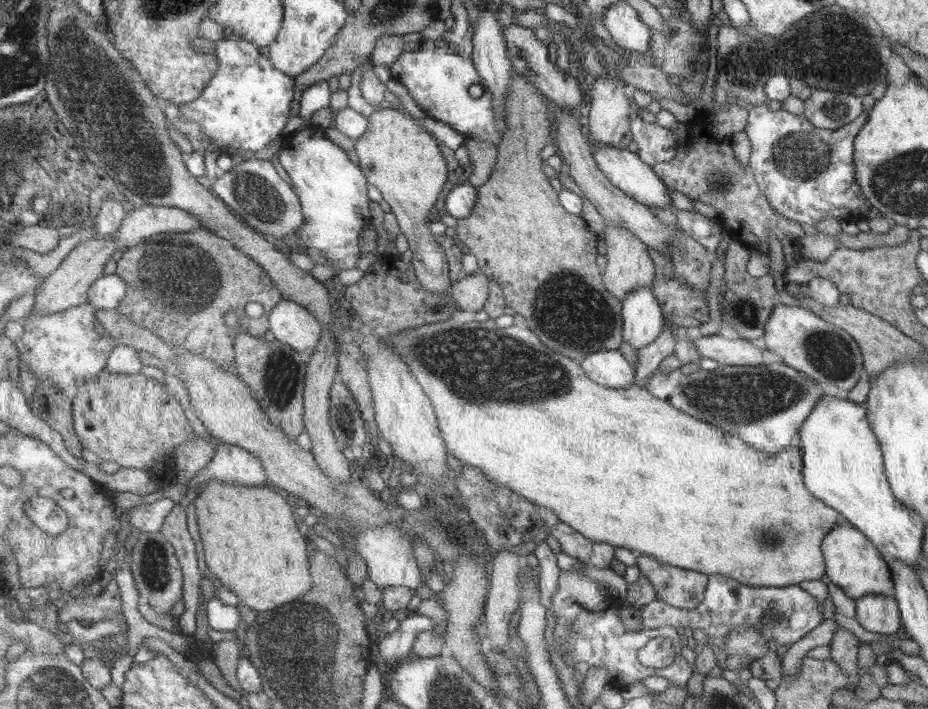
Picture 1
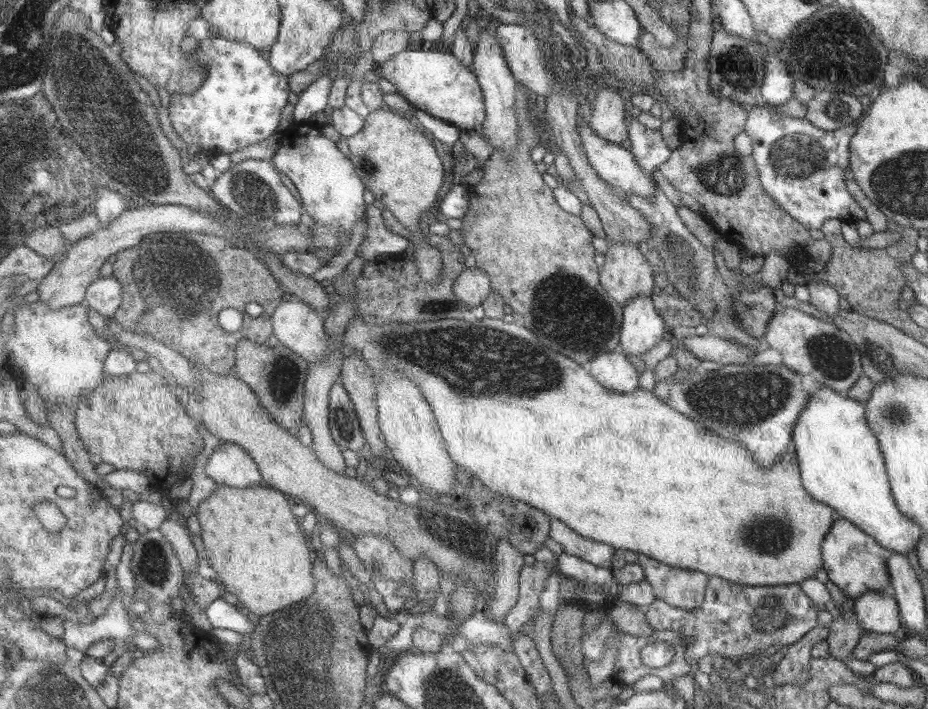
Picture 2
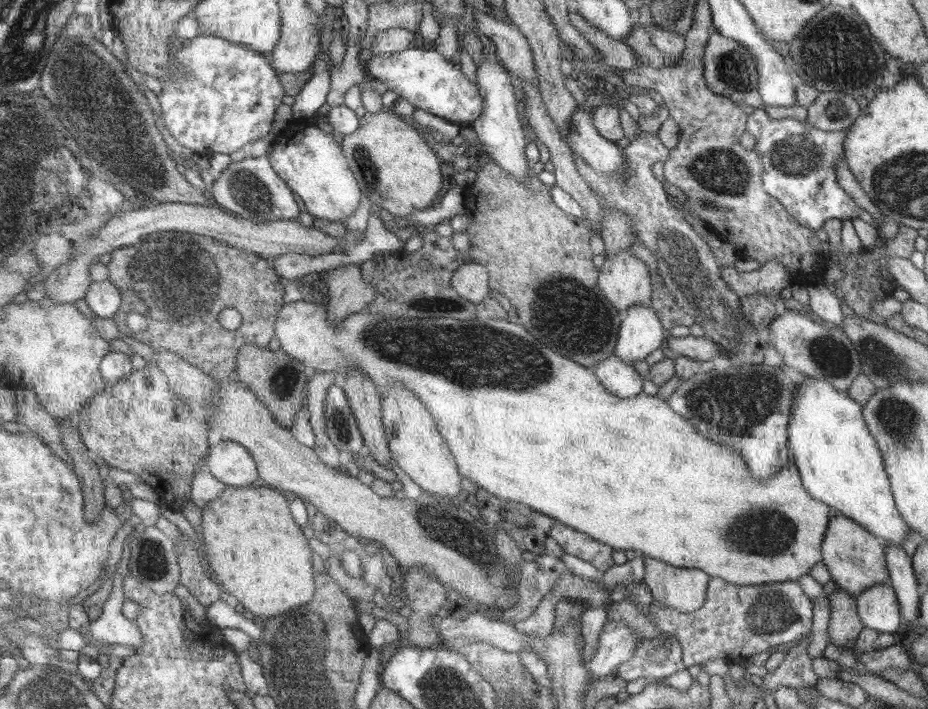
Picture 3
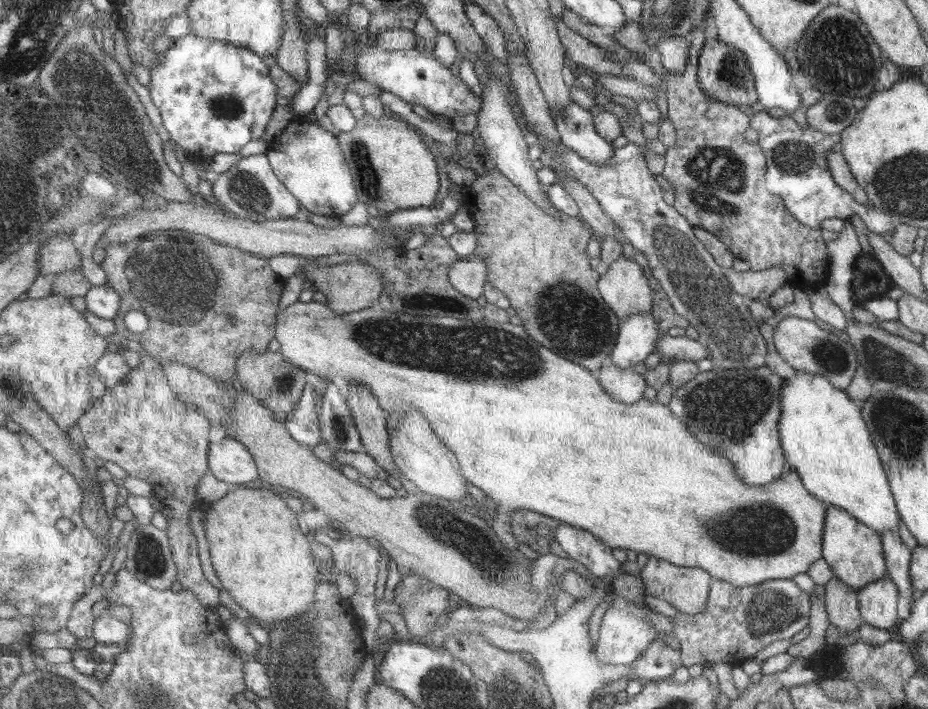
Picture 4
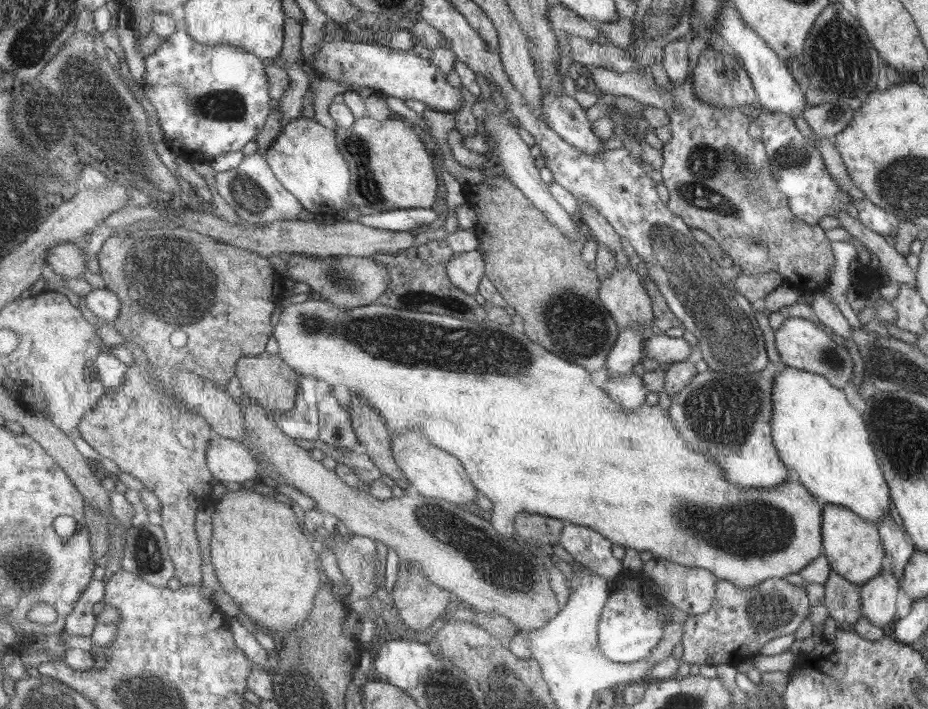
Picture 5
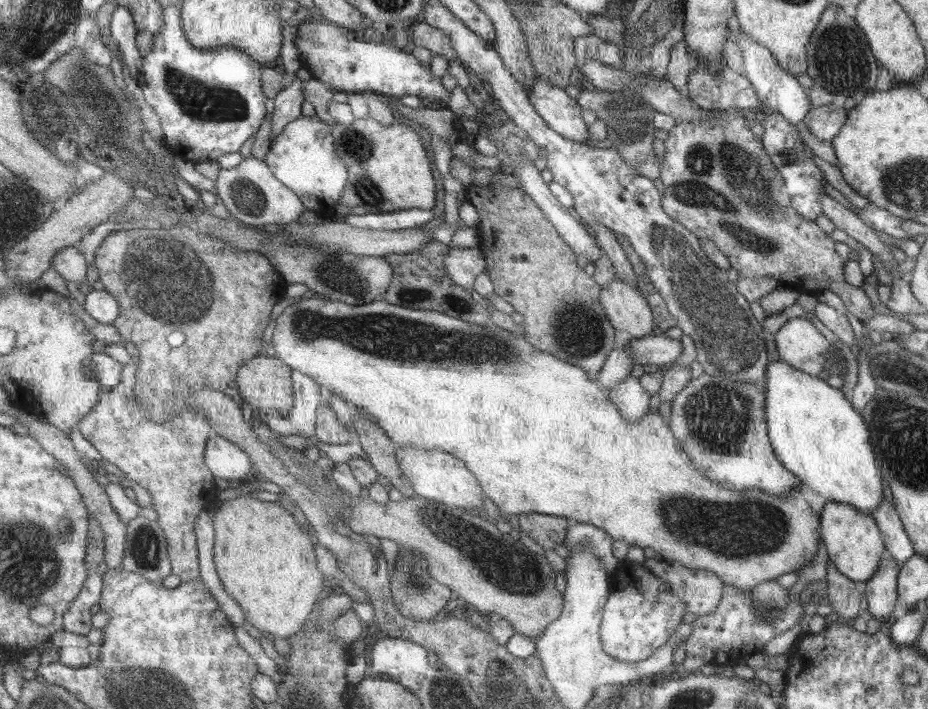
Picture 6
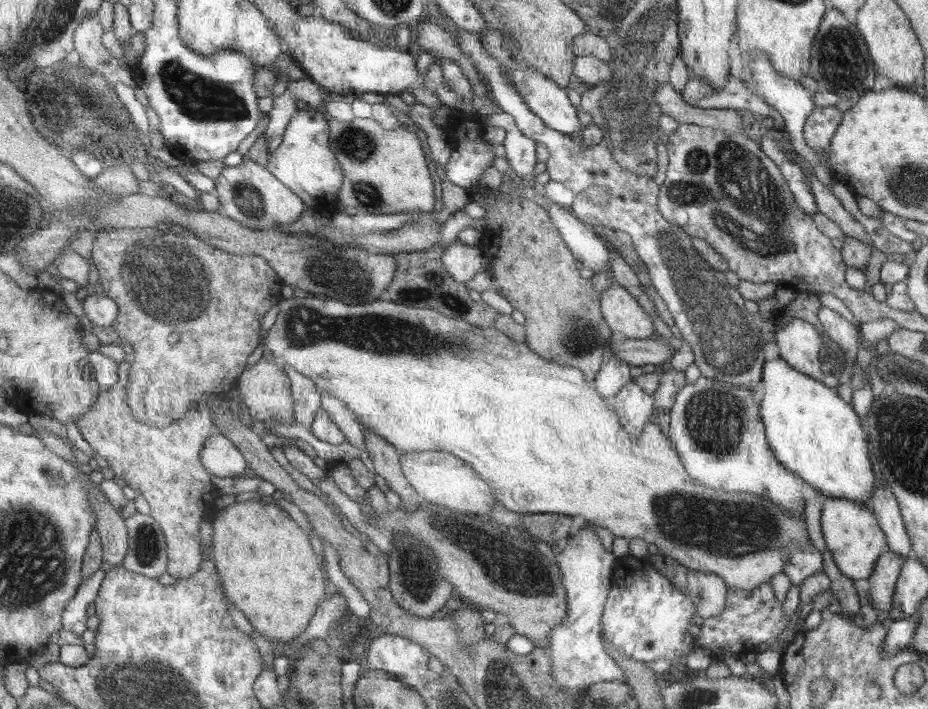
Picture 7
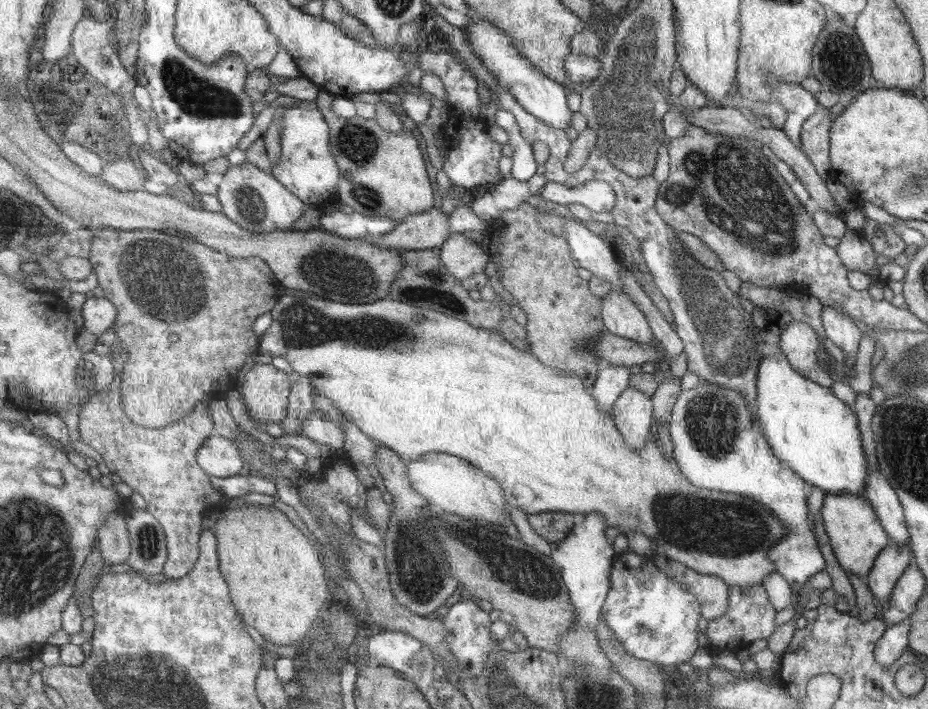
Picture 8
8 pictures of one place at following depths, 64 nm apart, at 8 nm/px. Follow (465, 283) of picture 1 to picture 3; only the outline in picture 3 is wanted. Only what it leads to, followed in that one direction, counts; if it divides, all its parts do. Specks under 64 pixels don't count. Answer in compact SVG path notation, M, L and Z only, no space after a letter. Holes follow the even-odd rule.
M465 264L461 266L455 276L453 276L453 290L473 302L473 304L481 304L489 294L491 294L491 274L489 268L483 264Z

